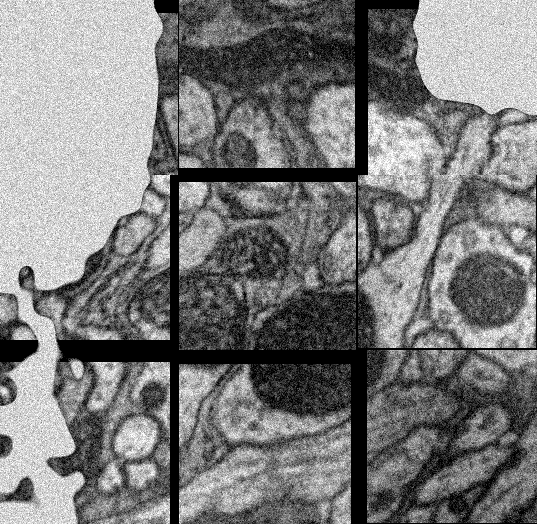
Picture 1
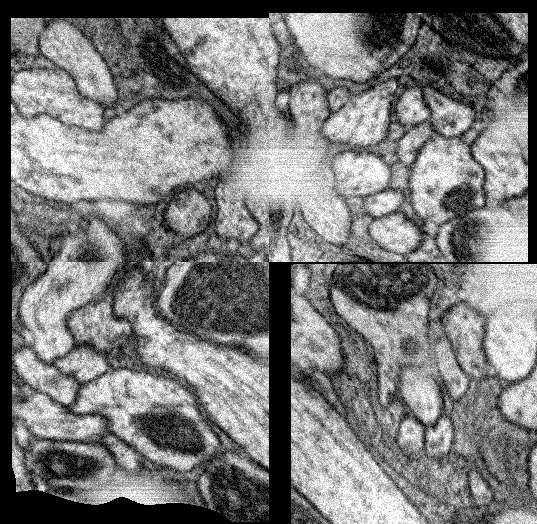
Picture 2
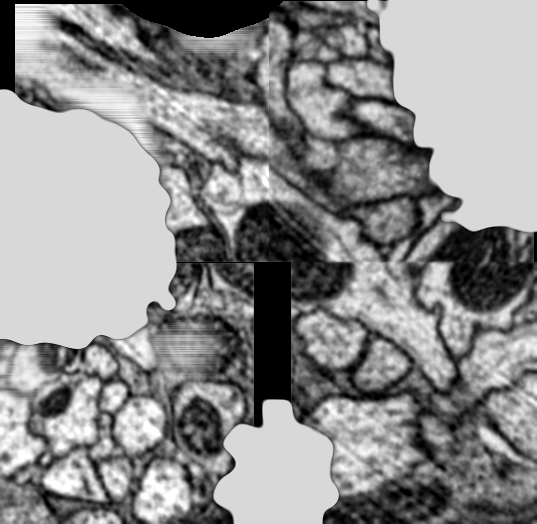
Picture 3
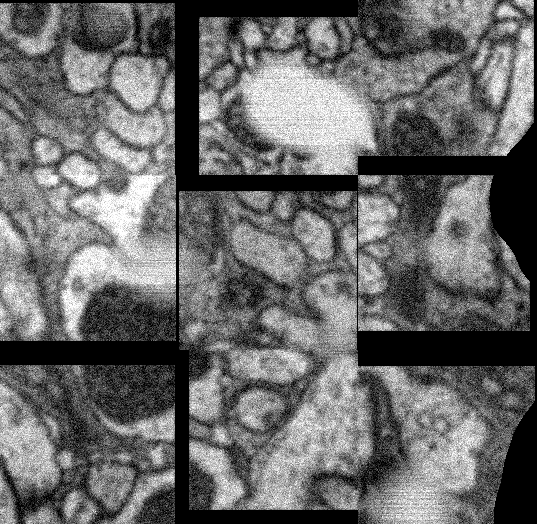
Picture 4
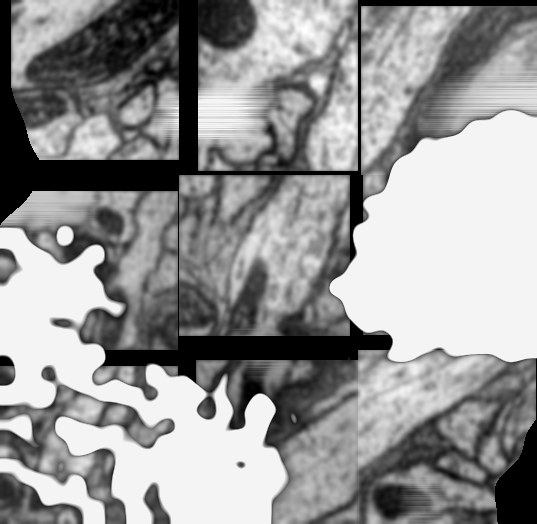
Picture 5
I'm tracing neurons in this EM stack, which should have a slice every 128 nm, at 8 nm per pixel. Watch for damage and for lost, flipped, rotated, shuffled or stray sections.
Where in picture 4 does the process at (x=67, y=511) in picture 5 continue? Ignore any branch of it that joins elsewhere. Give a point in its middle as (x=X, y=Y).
(x=1, y=97)

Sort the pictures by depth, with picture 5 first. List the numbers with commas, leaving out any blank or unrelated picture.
5, 2, 4, 1, 3

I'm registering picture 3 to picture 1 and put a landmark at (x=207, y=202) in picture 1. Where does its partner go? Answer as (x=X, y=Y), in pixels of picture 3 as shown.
(x=168, y=400)

